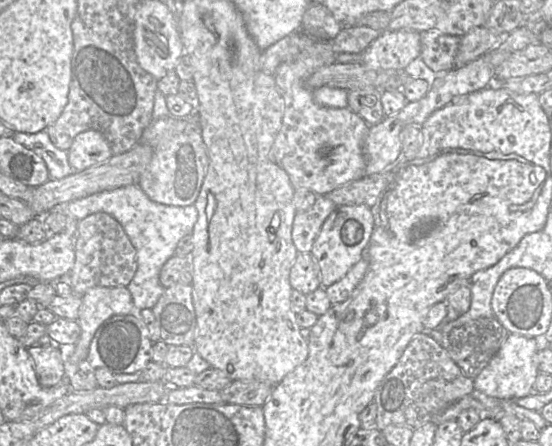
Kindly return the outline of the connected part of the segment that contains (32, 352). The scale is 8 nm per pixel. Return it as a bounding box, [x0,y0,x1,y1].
[28,344,64,388]

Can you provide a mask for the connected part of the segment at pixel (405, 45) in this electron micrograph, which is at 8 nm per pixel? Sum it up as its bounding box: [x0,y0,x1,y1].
[361,30,420,71]

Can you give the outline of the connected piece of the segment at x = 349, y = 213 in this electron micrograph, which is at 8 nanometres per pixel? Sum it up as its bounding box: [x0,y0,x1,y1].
[311,205,375,288]

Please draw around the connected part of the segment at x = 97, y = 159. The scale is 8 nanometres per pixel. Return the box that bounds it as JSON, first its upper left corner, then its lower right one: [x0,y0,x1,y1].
[67,129,113,172]

